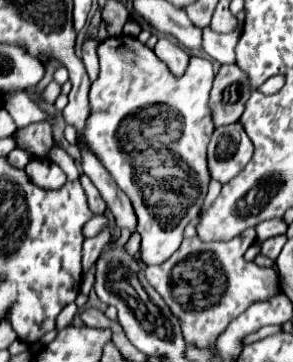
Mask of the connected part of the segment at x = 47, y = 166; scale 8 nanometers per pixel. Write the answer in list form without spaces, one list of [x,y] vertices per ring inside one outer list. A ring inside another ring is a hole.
[[[36,158],[36,160],[32,160],[26,166],[26,172],[28,172],[28,176],[30,176],[30,180],[34,184],[38,184],[40,188],[46,188],[46,190],[60,188],[66,182],[66,174],[52,160],[40,160],[40,158]]]

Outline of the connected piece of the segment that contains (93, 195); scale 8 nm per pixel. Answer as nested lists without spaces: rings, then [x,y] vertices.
[[[83,174],[80,176],[80,182],[84,184],[84,188],[86,188],[90,210],[92,210],[94,214],[104,214],[104,212],[106,212],[106,204],[104,204],[104,200],[102,200],[100,192],[94,188],[94,184],[90,182],[90,179],[86,175]]]

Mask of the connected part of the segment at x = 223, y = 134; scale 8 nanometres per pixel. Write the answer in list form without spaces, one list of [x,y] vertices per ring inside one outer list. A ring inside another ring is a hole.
[[[240,122],[218,126],[208,146],[208,166],[214,180],[226,184],[252,158],[252,142]]]

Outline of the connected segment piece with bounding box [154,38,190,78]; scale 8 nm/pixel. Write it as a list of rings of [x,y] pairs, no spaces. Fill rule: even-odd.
[[[160,38],[158,44],[156,44],[156,48],[154,48],[154,52],[156,52],[156,56],[170,68],[170,72],[172,72],[176,78],[184,76],[184,72],[186,72],[186,68],[188,68],[190,56],[188,56],[180,46],[176,46],[174,42],[170,42],[170,40],[166,40],[166,38]]]

